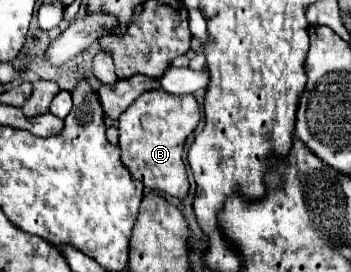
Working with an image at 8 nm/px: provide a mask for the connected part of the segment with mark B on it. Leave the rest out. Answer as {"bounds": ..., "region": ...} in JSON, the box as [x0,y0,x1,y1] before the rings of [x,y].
{"bounds":[119,90,199,198],"region":[[[165,90],[143,92],[127,112],[119,116],[119,146],[121,162],[127,166],[133,180],[143,182],[147,190],[159,190],[175,198],[185,198],[189,192],[187,170],[183,164],[183,146],[187,136],[199,124],[199,104],[193,94],[169,94]]]}

